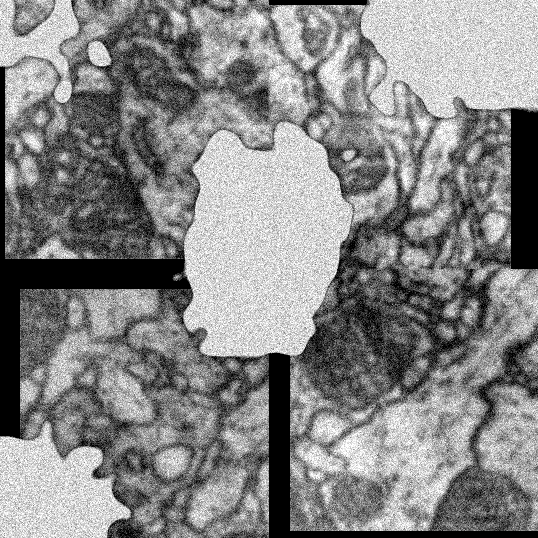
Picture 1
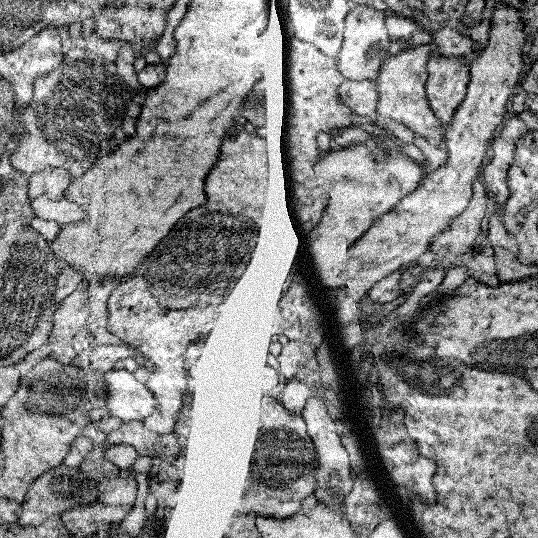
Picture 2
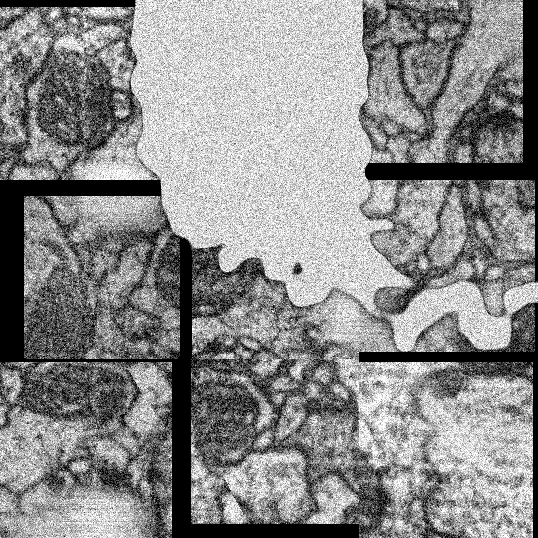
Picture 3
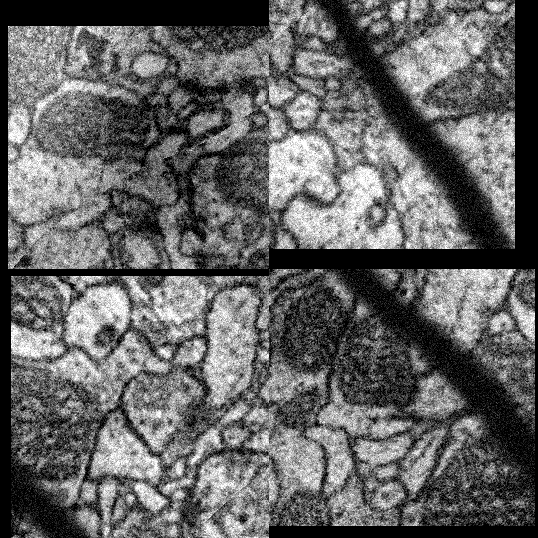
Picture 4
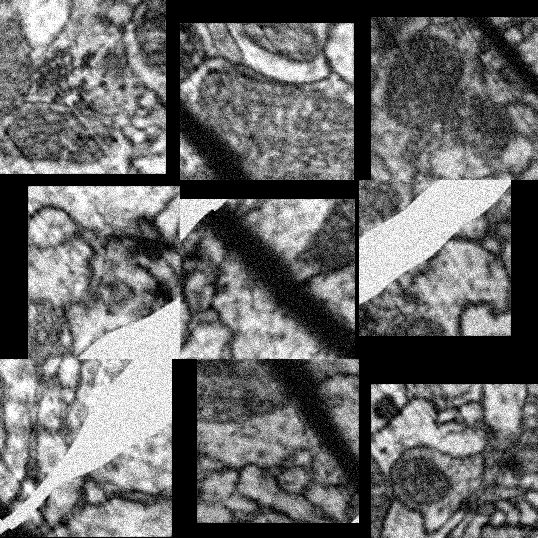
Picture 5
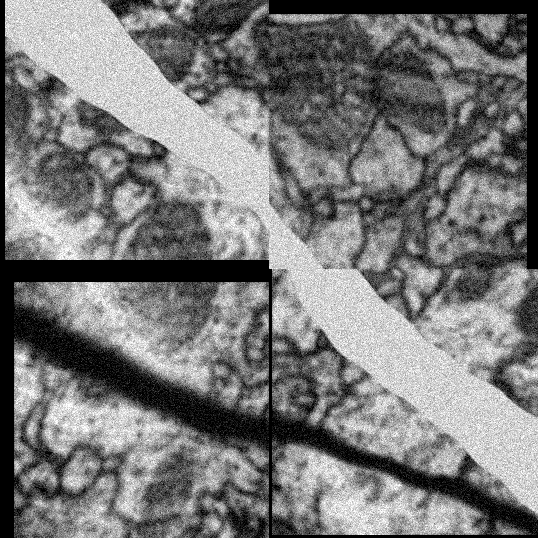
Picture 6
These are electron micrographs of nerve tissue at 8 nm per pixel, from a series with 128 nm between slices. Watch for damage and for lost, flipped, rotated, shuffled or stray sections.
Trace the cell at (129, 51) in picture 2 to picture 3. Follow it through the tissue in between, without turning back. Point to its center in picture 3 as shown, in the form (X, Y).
(121, 69)

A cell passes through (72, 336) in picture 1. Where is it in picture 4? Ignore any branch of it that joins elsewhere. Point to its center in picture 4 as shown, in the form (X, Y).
(421, 460)

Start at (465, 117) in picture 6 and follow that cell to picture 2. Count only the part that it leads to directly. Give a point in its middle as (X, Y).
(402, 100)

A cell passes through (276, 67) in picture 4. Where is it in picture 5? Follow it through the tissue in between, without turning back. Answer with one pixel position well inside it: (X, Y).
(294, 481)

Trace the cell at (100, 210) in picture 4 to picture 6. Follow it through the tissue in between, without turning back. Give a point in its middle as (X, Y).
(80, 472)

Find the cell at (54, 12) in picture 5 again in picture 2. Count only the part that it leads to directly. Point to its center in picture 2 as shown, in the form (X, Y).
(53, 182)

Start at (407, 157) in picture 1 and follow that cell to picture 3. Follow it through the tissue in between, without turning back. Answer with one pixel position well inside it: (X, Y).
(399, 146)

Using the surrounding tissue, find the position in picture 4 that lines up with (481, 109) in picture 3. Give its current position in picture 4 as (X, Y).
(210, 441)

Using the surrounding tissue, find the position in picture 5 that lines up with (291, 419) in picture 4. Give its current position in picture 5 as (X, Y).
(393, 156)

